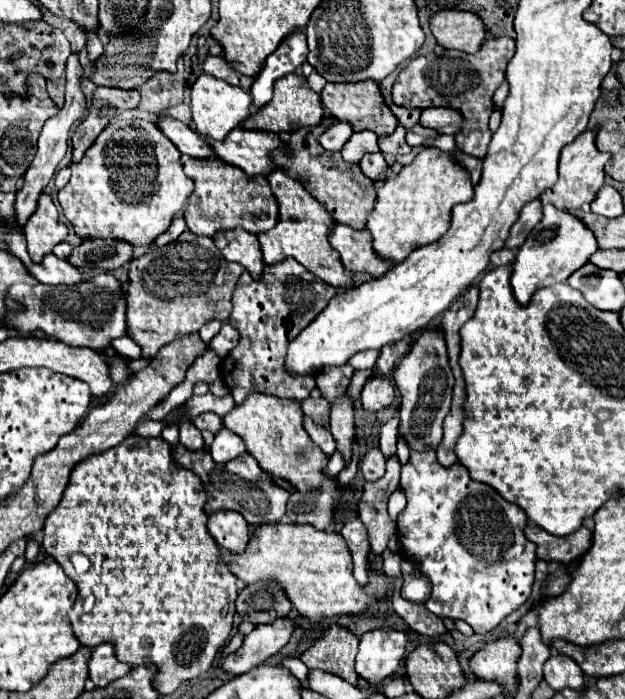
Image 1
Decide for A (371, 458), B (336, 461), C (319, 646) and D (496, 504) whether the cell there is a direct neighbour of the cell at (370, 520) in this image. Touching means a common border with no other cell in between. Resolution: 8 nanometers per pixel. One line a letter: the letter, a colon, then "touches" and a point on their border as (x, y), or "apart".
A: touches (381, 476)
B: apart
C: apart
D: touches (400, 475)

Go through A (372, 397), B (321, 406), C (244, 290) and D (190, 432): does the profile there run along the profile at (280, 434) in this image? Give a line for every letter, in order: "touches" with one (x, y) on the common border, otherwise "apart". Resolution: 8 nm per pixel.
A: apart
B: touches (301, 408)
C: touches (268, 394)
D: apart

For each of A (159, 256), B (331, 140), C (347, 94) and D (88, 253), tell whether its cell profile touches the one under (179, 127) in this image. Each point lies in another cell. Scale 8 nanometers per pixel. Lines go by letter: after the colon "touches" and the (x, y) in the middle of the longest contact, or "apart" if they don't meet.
A: apart
B: apart
C: apart
D: apart

